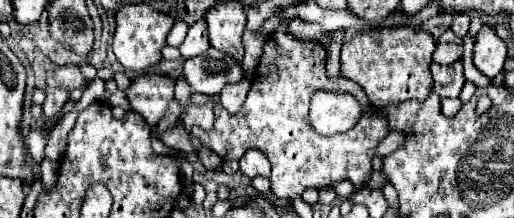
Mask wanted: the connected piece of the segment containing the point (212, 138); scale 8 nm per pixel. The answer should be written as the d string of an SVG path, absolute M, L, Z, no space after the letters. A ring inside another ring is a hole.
M281 18L277 30L267 38L263 46L263 56L257 66L251 90L247 94L245 104L241 106L239 114L227 114L223 106L215 106L215 124L211 130L203 130L193 126L191 134L201 140L203 146L211 148L223 160L233 158L239 160L249 148L261 150L271 162L271 192L275 198L293 200L301 196L305 188L325 188L337 180L351 180L353 186L359 190L367 186L373 174L373 156L379 142L389 134L389 118L387 114L373 106L363 88L357 86L353 80L339 76L341 66L341 44L345 38L345 30L329 32L329 46L327 52L321 42L315 40L299 40L287 32L289 20ZM315 90L343 90L353 94L363 112L359 122L347 130L345 134L335 136L321 136L317 134L307 120L307 108L311 94Z

